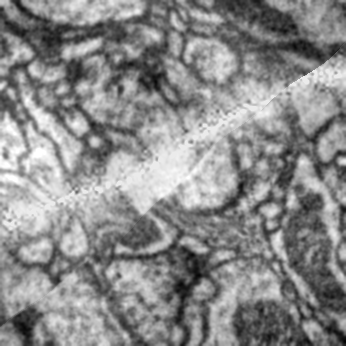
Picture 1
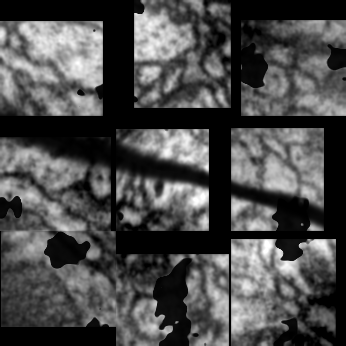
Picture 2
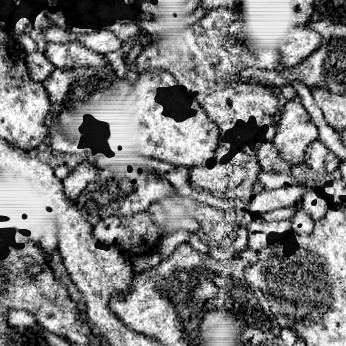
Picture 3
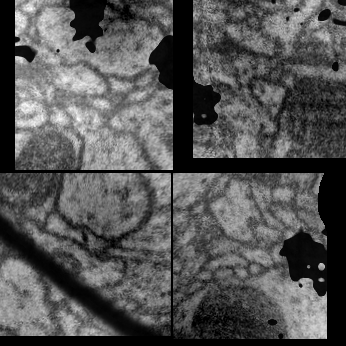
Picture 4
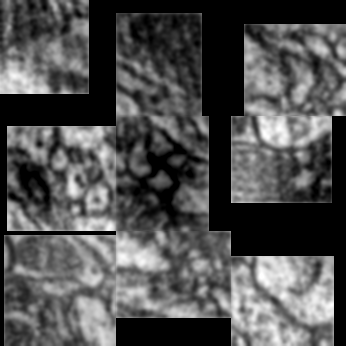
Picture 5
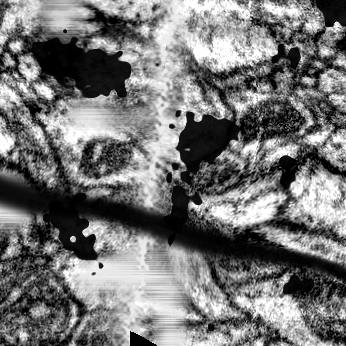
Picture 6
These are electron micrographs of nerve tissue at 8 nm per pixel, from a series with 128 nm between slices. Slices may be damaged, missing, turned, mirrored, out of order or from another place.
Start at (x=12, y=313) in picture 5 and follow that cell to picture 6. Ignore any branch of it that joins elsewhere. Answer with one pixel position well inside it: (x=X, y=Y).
(x=257, y=212)

